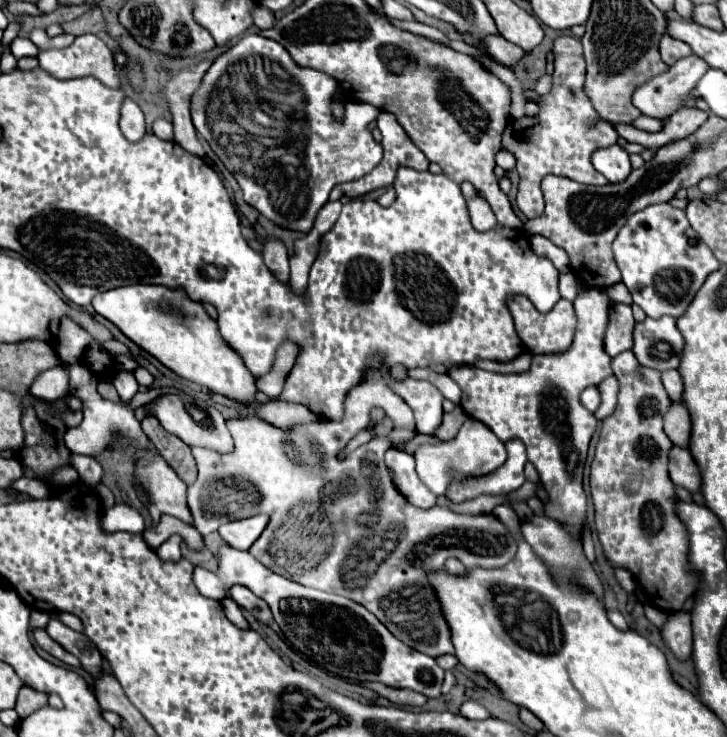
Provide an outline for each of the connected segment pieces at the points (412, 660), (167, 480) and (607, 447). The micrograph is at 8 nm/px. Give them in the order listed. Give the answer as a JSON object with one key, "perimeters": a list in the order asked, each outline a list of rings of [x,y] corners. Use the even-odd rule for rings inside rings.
{"perimeters":[[[[228,545],[220,547],[218,571],[196,571],[194,583],[204,597],[218,601],[222,601],[226,597],[226,589],[236,583],[248,587],[254,595],[270,605],[274,621],[282,629],[286,641],[312,665],[334,677],[346,679],[350,683],[380,681],[388,687],[404,687],[426,697],[440,697],[444,669],[436,667],[436,661],[430,655],[424,655],[396,639],[376,619],[376,615],[352,599],[284,579],[260,565],[260,561],[254,559],[248,551],[238,551]]],[[[152,451],[136,453],[136,481],[152,499],[148,509],[154,521],[158,521],[162,513],[168,513],[192,525],[192,513],[188,511],[186,501],[186,485],[160,455]]],[[[632,351],[616,355],[612,359],[612,369],[614,377],[620,381],[618,405],[616,411],[602,421],[600,441],[596,445],[596,455],[590,467],[590,495],[596,511],[598,537],[612,567],[630,569],[652,605],[666,613],[674,613],[680,611],[686,599],[698,589],[700,573],[692,571],[688,561],[688,529],[678,517],[678,497],[668,475],[668,455],[672,441],[668,435],[664,435],[664,415],[668,413],[672,401],[662,385],[660,371],[640,367]]]]}

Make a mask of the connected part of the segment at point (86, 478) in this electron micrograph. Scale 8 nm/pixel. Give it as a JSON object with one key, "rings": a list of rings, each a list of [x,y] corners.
{"rings":[[[74,455],[72,457],[72,467],[78,471],[80,479],[86,485],[96,487],[102,479],[102,467],[93,457],[84,457],[84,455]]]}

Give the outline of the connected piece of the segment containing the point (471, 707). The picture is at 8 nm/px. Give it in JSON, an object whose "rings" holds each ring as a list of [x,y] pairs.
{"rings":[[[464,701],[460,707],[460,715],[468,717],[468,719],[486,719],[490,717],[490,713],[476,701]]]}

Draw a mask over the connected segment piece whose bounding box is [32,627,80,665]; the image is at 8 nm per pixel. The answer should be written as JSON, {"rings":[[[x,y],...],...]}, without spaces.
{"rings":[[[38,627],[38,629],[34,629],[32,631],[34,633],[34,639],[36,639],[36,643],[44,649],[44,651],[48,651],[50,655],[54,655],[54,657],[58,657],[60,661],[64,661],[64,663],[68,663],[68,665],[80,665],[80,661],[78,661],[78,657],[74,657],[72,653],[66,653],[64,651],[64,647],[60,647],[60,643],[56,643],[42,627]]]}

